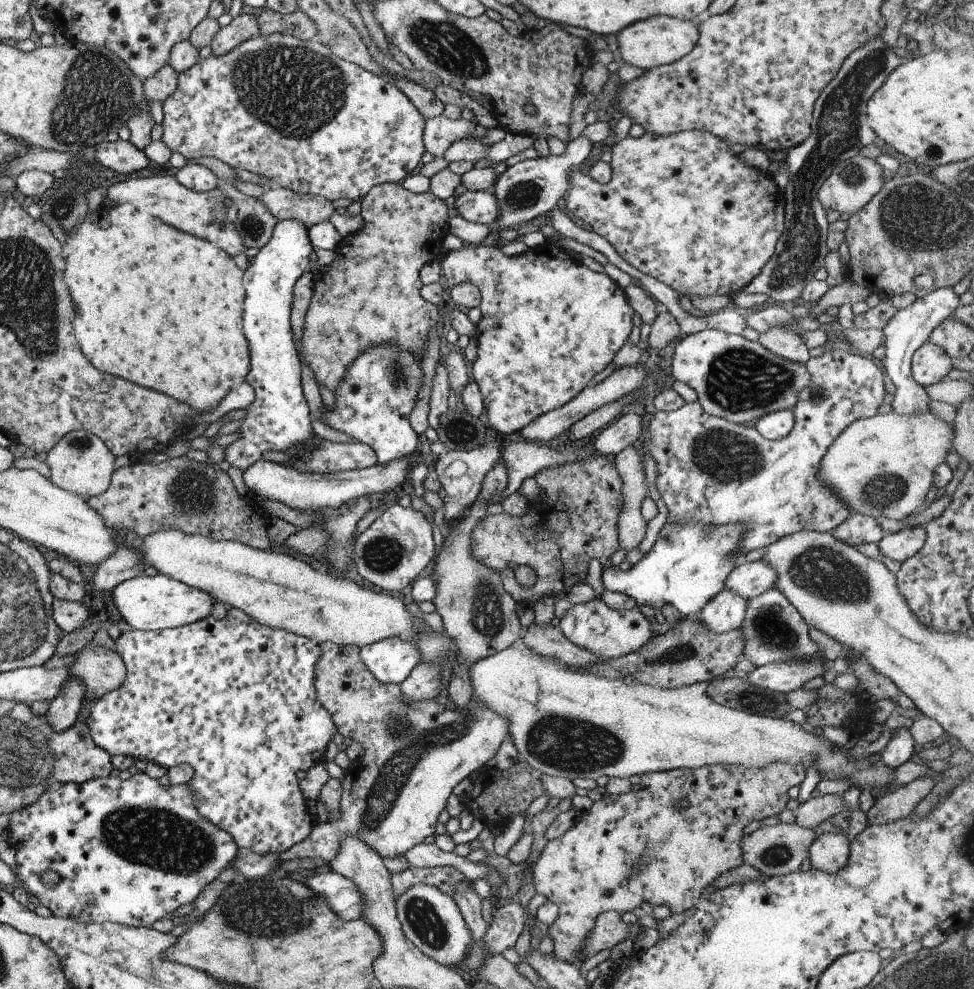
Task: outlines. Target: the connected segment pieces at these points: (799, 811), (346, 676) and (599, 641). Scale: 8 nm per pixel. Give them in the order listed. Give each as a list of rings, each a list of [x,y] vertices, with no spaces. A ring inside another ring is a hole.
[[[823,794],[811,797],[809,800],[799,804],[793,811],[794,822],[801,828],[813,828],[835,815],[845,812],[845,804],[840,794]]]
[[[321,642],[317,648],[321,651],[313,668],[313,688],[317,702],[331,716],[336,731],[359,743],[363,754],[344,770],[343,779],[340,780],[344,787],[340,796],[339,820],[313,823],[309,836],[289,847],[289,854],[293,858],[321,858],[323,862],[329,863],[335,858],[341,840],[345,836],[355,836],[371,850],[375,850],[381,859],[395,858],[399,854],[404,856],[411,846],[434,834],[437,816],[445,809],[445,802],[453,788],[493,758],[501,742],[509,736],[509,722],[491,712],[473,696],[464,708],[454,706],[449,700],[444,702],[433,698],[403,702],[399,684],[383,684],[373,678],[373,674],[359,658],[359,647]]]
[[[595,597],[587,602],[572,602],[560,618],[558,627],[571,644],[604,659],[621,658],[635,652],[653,636],[651,622],[638,609],[612,610],[601,598]]]

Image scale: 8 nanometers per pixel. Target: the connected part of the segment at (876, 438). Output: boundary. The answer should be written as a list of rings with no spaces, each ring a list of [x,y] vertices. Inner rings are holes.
[[[931,411],[923,414],[895,414],[877,413],[871,418],[859,418],[851,422],[827,448],[819,462],[819,470],[815,478],[825,484],[843,506],[847,506],[851,513],[859,512],[877,520],[901,520],[910,516],[925,503],[925,496],[929,492],[932,482],[933,469],[945,461],[953,446],[955,426],[946,423]]]

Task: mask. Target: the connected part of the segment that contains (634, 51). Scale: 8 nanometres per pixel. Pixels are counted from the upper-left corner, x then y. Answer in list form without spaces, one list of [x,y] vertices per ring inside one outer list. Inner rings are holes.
[[[657,15],[630,24],[616,35],[618,53],[621,63],[649,70],[657,66],[671,64],[685,56],[696,46],[699,38],[699,23],[696,20],[679,20],[671,16]]]

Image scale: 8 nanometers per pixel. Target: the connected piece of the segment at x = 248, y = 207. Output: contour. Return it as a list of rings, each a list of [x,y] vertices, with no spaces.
[[[217,178],[217,189],[233,200],[236,208],[236,230],[247,248],[265,246],[277,224],[277,218],[263,206],[261,201],[238,191],[232,184]]]

